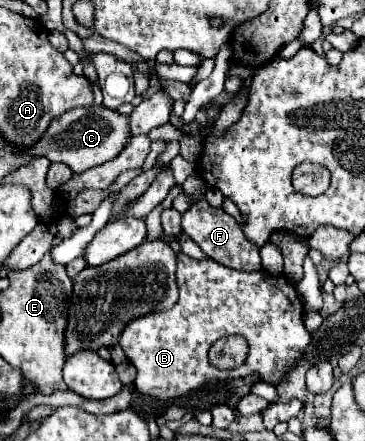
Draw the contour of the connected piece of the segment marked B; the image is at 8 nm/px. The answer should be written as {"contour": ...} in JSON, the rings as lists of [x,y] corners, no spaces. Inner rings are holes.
{"contour":[[[178,253],[176,259],[176,283],[180,289],[180,297],[176,305],[168,311],[156,311],[142,317],[132,319],[124,331],[120,333],[120,347],[126,353],[128,361],[136,367],[138,375],[134,381],[136,391],[158,397],[158,399],[176,399],[194,391],[210,381],[224,381],[224,379],[238,379],[246,375],[258,375],[264,383],[278,387],[288,373],[296,369],[304,349],[312,341],[310,331],[304,327],[304,305],[298,297],[296,285],[286,275],[272,275],[270,271],[236,271],[228,269],[226,265],[218,265],[214,259],[192,259],[186,253]],[[226,335],[244,335],[248,339],[248,357],[246,363],[232,371],[220,371],[206,361],[206,349],[210,347],[212,339],[220,339]]]}

